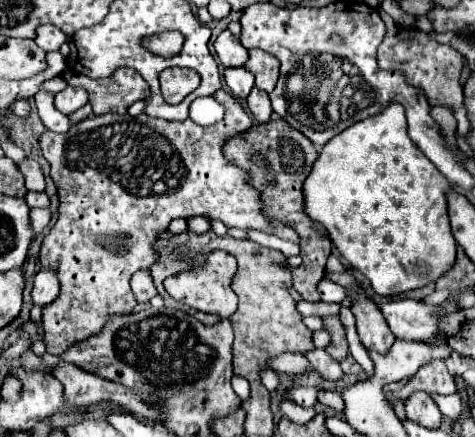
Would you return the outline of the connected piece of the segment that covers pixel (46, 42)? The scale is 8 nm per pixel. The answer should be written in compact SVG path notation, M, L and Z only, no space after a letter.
M42 24L42 26L36 28L36 38L34 40L40 48L50 52L50 50L60 50L62 42L66 42L66 34L58 26Z

